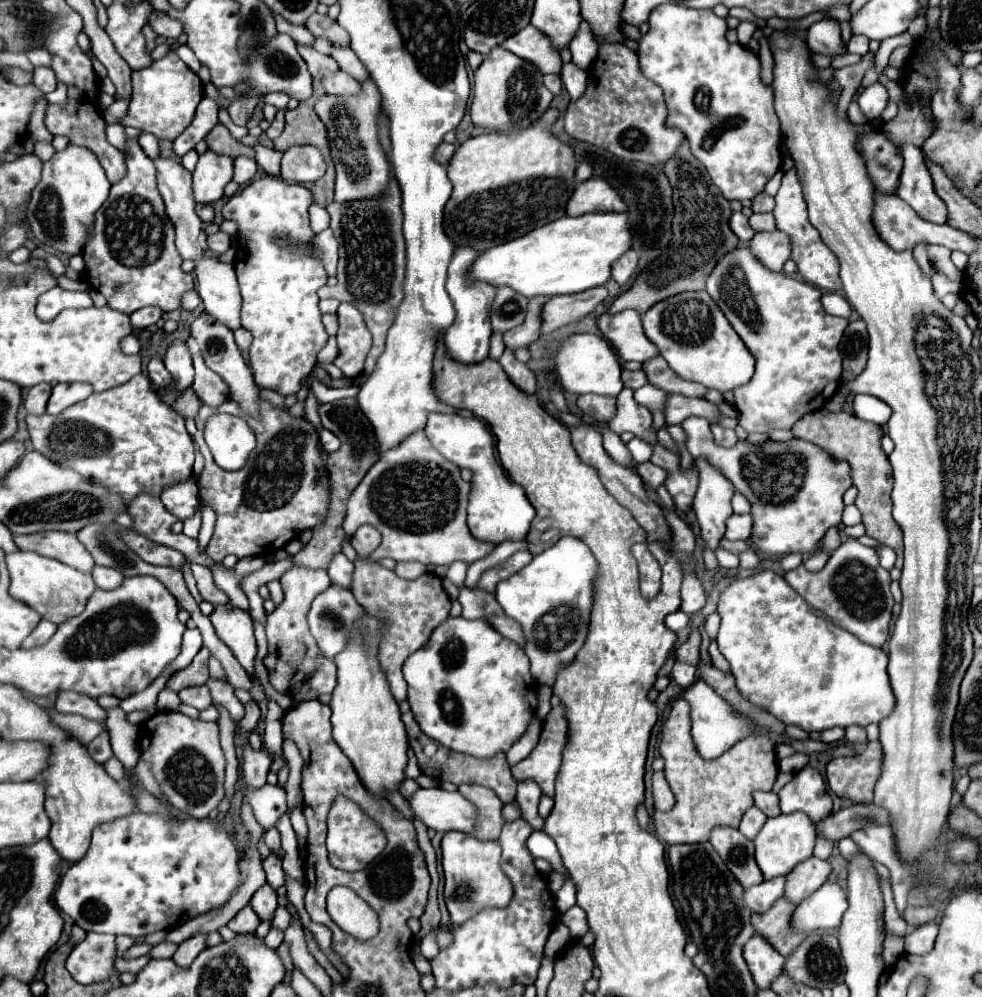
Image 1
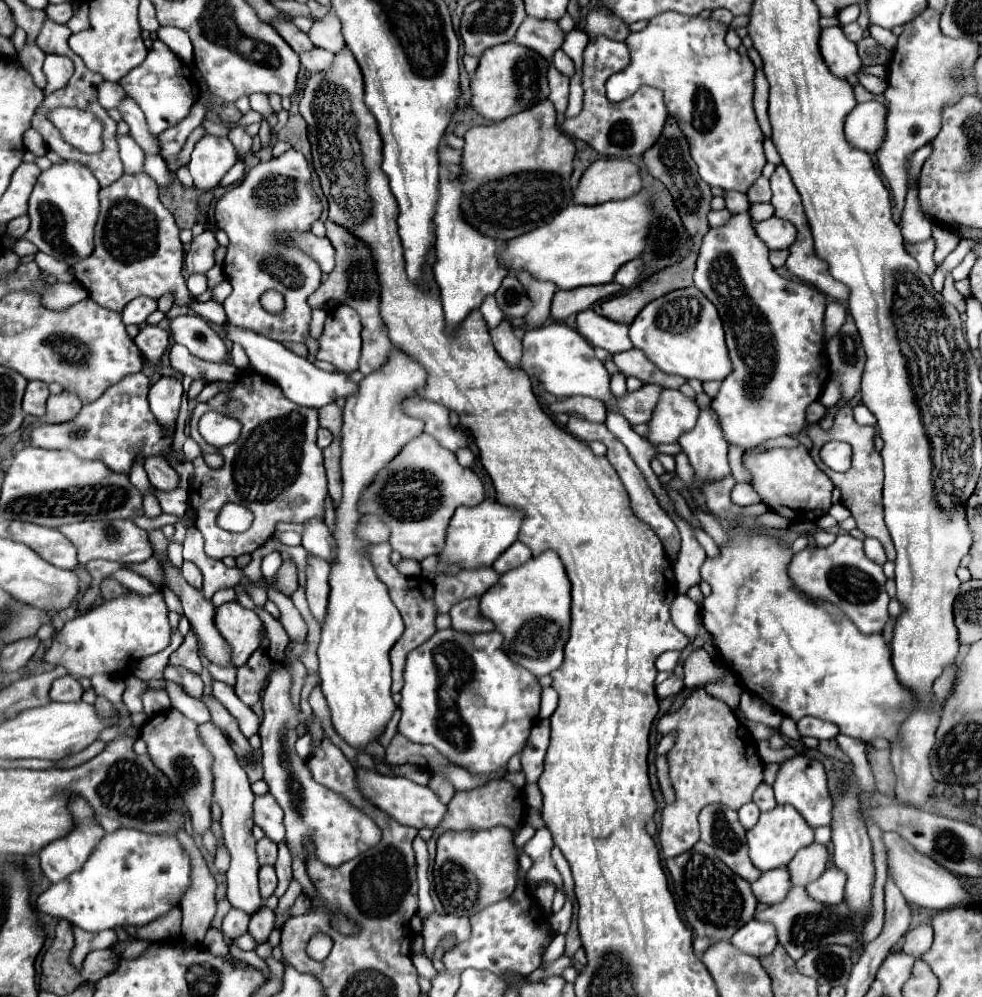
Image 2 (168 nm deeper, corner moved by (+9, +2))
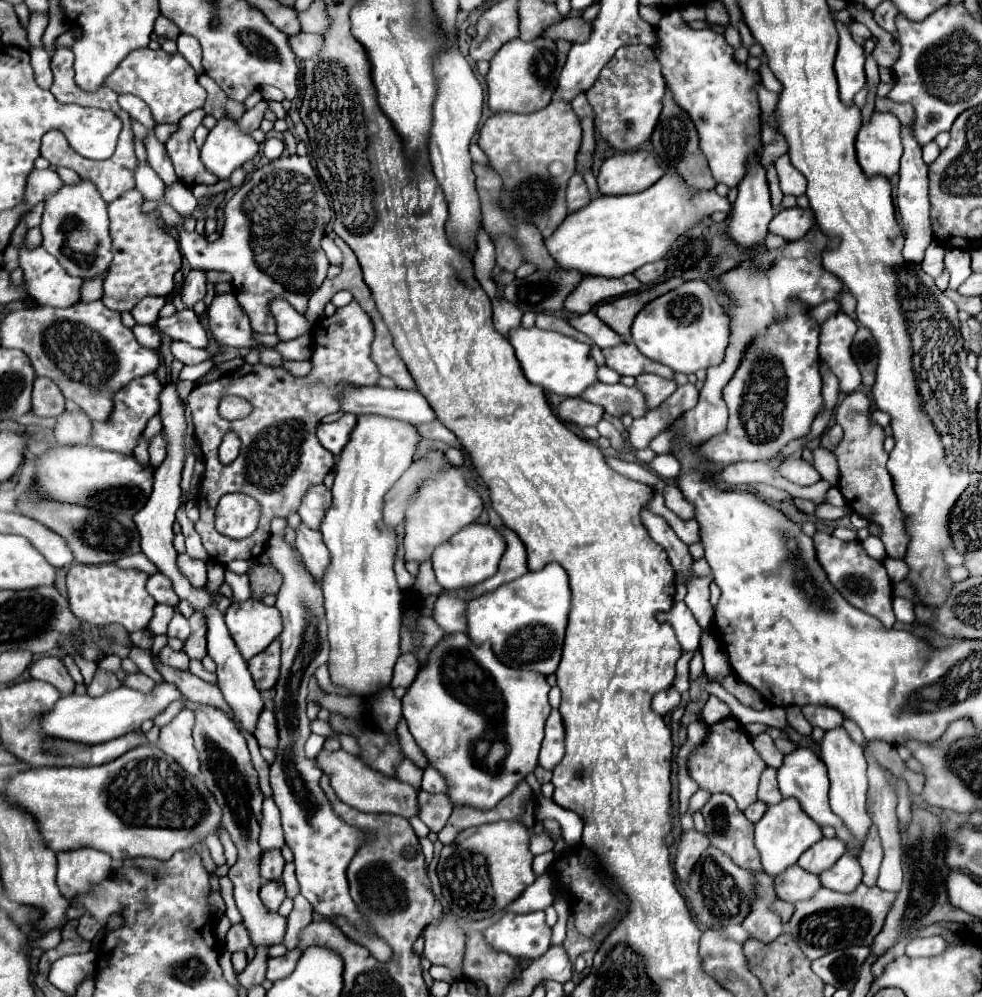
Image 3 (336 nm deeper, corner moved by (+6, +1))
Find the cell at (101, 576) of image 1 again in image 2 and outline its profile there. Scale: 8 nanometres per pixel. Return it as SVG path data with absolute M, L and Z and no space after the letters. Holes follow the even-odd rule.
M119 569L119 571L111 573L107 579L115 579L115 581L121 583L123 587L127 587L129 591L135 591L135 593L139 593L139 595L151 595L153 591L157 591L147 579L135 575L135 573L129 571L129 569Z

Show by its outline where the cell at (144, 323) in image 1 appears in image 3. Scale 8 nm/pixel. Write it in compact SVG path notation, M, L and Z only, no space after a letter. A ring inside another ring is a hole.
M146 296L146 298L142 298L132 308L132 316L134 316L136 324L156 324L158 312L162 310L164 304L166 304L164 296Z

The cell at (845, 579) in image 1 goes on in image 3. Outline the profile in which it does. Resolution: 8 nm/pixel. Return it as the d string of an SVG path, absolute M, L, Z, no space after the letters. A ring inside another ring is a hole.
M816 530L814 544L816 544L818 562L826 570L830 582L840 590L840 594L852 606L864 610L866 614L876 616L886 628L892 628L894 622L896 622L896 616L892 612L892 582L890 582L890 578L886 574L884 564L874 560L874 558L870 558L858 540L844 542L844 540L834 538L828 532Z

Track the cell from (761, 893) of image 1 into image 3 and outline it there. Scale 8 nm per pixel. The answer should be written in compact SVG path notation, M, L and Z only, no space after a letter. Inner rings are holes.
M798 864L790 866L786 872L776 876L776 892L780 900L786 900L786 902L810 900L810 896L814 896L818 888L822 888L818 876L812 872L806 872Z

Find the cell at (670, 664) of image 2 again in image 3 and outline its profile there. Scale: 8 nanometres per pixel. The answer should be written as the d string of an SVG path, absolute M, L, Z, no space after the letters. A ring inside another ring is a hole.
M676 602L670 612L658 613L656 618L659 622L672 622L672 626L676 630L676 638L682 644L684 652L698 648L702 628L698 626L694 614L688 610L688 606L684 602Z

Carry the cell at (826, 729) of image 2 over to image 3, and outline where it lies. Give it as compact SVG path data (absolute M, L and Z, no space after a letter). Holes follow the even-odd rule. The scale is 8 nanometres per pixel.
M810 704L806 708L802 708L802 714L808 718L808 722L812 726L820 726L824 730L832 730L832 728L840 726L844 720L844 716L836 708L814 708Z

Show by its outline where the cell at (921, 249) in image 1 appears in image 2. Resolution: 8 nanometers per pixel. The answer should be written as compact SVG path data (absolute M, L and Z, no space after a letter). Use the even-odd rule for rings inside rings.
M917 189L907 191L903 217L901 217L901 233L909 245L917 245L917 243L931 239L931 223L923 217L923 213L919 209Z

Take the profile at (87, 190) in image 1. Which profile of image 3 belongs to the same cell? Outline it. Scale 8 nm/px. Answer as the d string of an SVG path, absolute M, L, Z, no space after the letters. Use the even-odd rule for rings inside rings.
M80 180L74 186L62 186L60 192L50 196L46 200L46 212L42 216L42 236L44 242L42 246L46 252L50 252L58 262L72 274L82 280L98 278L102 276L110 262L112 262L112 252L110 252L110 234L108 234L108 212L106 212L106 202L102 200L100 192L92 182Z

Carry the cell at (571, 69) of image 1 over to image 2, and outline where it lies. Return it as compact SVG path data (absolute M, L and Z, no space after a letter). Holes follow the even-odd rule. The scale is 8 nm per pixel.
M561 49L555 51L555 55L553 55L553 65L555 65L555 69L557 69L559 73L563 73L563 75L567 75L567 77L573 77L573 75L575 75L573 61L571 61Z

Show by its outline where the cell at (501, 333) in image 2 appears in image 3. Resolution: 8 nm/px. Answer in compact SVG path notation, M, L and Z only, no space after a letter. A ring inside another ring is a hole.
M496 296L492 300L494 306L494 328L502 334L508 336L508 332L512 328L520 326L520 318L522 318L522 310L516 304L510 304L506 298Z

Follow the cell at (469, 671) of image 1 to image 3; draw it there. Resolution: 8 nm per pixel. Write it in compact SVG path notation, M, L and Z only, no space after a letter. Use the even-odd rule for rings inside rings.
M448 634L436 644L428 662L420 668L416 680L402 698L402 708L416 744L428 756L430 766L446 778L448 798L452 804L490 810L508 796L518 782L534 772L544 738L544 722L552 710L548 692L550 686L546 676L504 666L494 656L490 644L474 646L466 634ZM446 668L450 672L446 672ZM452 676L456 680L454 686L444 682L444 678ZM448 690L462 690L462 700L452 696ZM466 700L472 700L472 706ZM494 724L510 744L510 752L506 754L502 772L498 774L480 770L474 760L476 742L484 738L484 732Z

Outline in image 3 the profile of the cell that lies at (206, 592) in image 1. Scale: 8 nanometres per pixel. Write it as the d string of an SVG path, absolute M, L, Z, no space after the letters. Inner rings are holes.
M178 554L178 570L194 584L194 588L206 586L206 562L194 560L188 554Z

